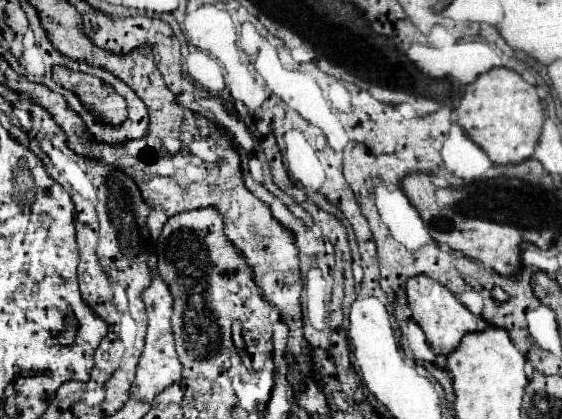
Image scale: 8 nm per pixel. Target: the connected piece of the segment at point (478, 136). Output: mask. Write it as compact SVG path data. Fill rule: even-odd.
M494 68L468 84L456 114L460 126L496 164L528 160L534 154L544 124L544 108L536 88L510 68Z

